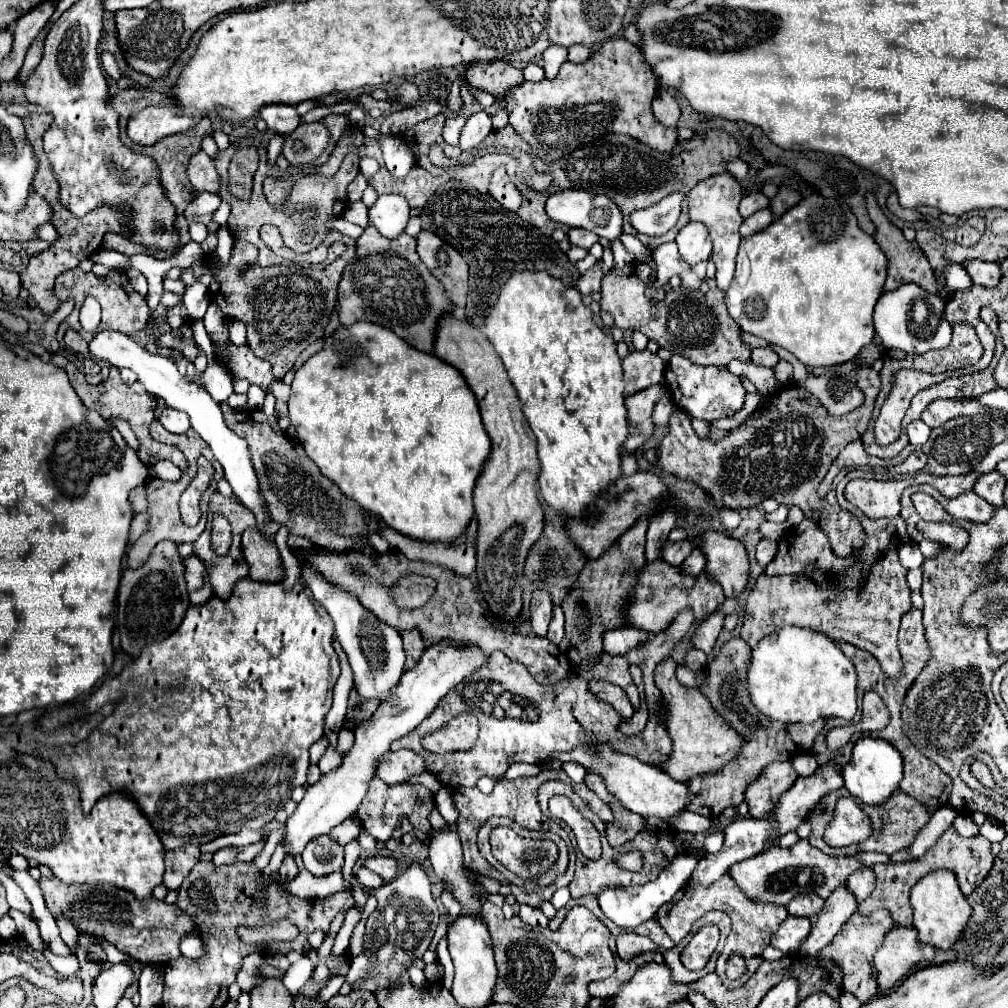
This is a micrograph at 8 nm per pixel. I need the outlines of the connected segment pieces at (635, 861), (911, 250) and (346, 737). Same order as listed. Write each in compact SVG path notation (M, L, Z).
M633 850L633 852L627 852L623 856L617 856L617 866L621 866L623 870L639 872L643 868L643 854Z
M883 212L877 214L877 232L873 238L887 256L885 290L895 290L905 282L915 282L929 292L939 290L935 272L929 260L925 260L925 254L913 242L905 240L903 232L895 228Z
M343 728L341 732L339 732L339 750L341 752L349 752L351 750L351 746L353 746L353 742L355 742L355 734L353 734L353 730L351 728Z

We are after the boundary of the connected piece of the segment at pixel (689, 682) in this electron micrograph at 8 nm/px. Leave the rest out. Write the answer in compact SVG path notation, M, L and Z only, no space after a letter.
M679 664L677 670L675 670L675 674L677 674L679 684L683 684L683 686L695 686L695 688L699 688L703 684L703 678L705 678L703 672L689 670L685 664Z

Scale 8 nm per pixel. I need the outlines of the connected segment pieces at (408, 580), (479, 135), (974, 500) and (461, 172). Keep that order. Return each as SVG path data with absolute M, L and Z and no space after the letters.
M409 574L403 576L395 586L393 586L393 598L399 606L403 608L417 608L423 606L435 592L435 580L423 578L419 574Z
M475 112L467 118L463 130L461 130L461 138L459 138L459 146L461 150L473 150L475 146L479 146L485 136L491 132L491 118L487 112Z
M965 492L957 498L943 498L941 504L955 520L985 522L993 516L993 508L975 492Z
M491 154L483 156L479 160L450 172L449 177L469 182L473 188L481 192L488 192L490 179L499 164L506 164L508 175L513 178L516 176L518 161L507 154Z

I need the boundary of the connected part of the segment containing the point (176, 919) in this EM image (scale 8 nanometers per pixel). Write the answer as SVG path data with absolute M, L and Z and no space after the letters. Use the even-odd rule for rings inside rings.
M41 876L39 884L47 910L55 918L71 918L77 932L103 938L141 964L167 964L181 956L179 938L195 928L193 920L177 910L177 906L169 906L155 898L139 900L133 892L113 884L63 884L57 878L47 876Z

